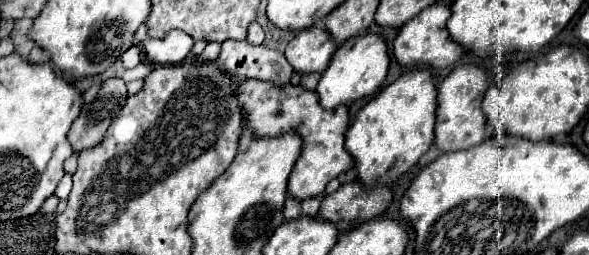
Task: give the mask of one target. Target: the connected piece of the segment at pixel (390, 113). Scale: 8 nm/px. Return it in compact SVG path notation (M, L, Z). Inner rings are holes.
M427 68L411 70L401 74L393 84L385 86L373 100L369 100L355 116L351 128L345 136L345 148L355 158L355 168L359 180L369 184L393 184L401 174L419 162L419 158L429 150L433 142L433 128L437 118L437 88L433 84L433 74Z

